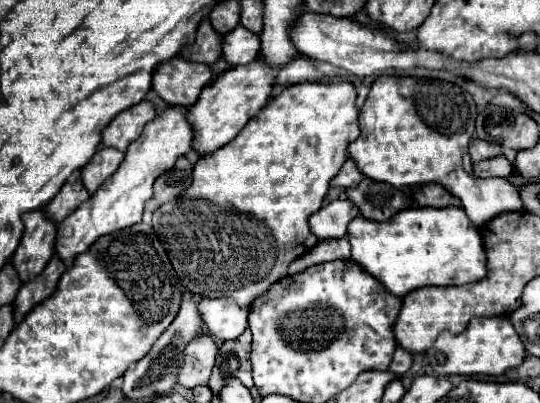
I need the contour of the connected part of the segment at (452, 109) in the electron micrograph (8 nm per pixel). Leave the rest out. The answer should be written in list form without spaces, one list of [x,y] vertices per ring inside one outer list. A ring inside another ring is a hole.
[[[381,75],[381,77],[377,77],[377,79],[373,81],[373,85],[371,85],[371,93],[369,93],[369,97],[367,97],[367,101],[365,101],[365,107],[363,107],[363,109],[361,109],[361,117],[359,117],[361,135],[359,135],[359,139],[357,139],[357,141],[353,141],[353,143],[347,147],[347,151],[349,151],[349,157],[355,161],[357,169],[359,169],[363,175],[367,175],[369,179],[375,179],[375,181],[387,181],[387,183],[391,183],[391,185],[393,185],[393,187],[397,187],[397,189],[419,187],[419,185],[427,185],[427,183],[439,183],[439,185],[443,185],[451,195],[455,195],[455,197],[459,197],[459,199],[463,201],[465,213],[467,213],[467,217],[469,217],[475,225],[487,223],[493,215],[501,215],[501,211],[521,211],[521,209],[523,209],[523,207],[521,207],[521,197],[519,197],[519,193],[517,193],[517,187],[515,187],[515,185],[511,185],[507,179],[501,179],[501,177],[487,177],[487,179],[479,179],[479,177],[475,177],[475,175],[473,175],[473,163],[471,163],[471,159],[469,159],[467,145],[469,145],[469,139],[473,137],[473,125],[475,125],[477,109],[475,109],[475,101],[473,101],[473,97],[471,97],[465,89],[461,89],[461,87],[457,87],[457,85],[453,85],[453,83],[447,83],[447,81],[439,81],[439,79],[417,79],[417,77]],[[363,109],[373,109],[375,119],[373,119],[373,127],[371,127],[371,131],[369,131],[369,127],[367,127],[367,123],[365,123]]]

